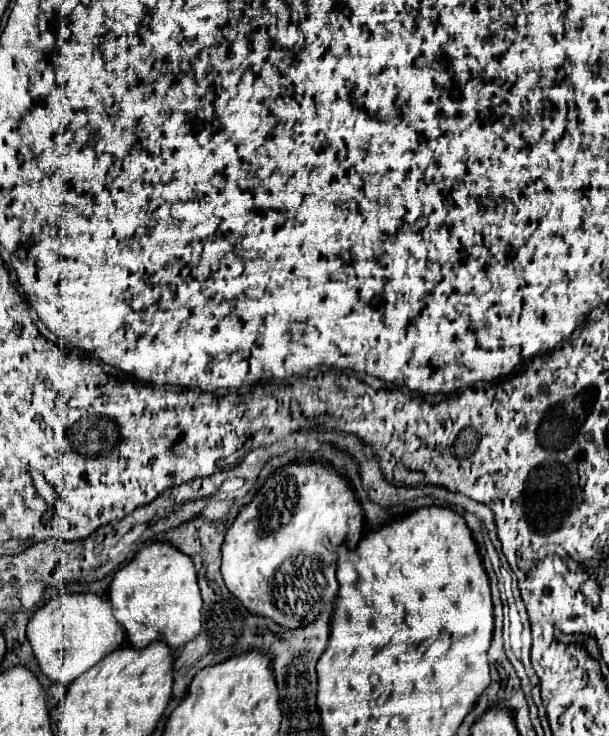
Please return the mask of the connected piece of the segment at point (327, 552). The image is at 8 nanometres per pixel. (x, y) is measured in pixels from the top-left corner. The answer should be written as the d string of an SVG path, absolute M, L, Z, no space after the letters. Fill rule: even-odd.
M292 463L288 465L282 473L270 477L264 487L258 491L258 497L254 495L254 499L244 505L238 513L238 517L234 519L234 523L230 525L228 533L226 533L226 539L222 543L222 577L224 577L224 583L228 587L228 591L254 615L260 615L260 617L268 617L272 619L274 623L286 627L286 629L300 629L300 627L306 627L308 623L312 623L320 613L322 609L334 601L336 593L338 593L338 579L336 579L336 559L338 559L338 547L340 545L346 545L348 549L354 549L362 537L362 531L364 531L364 515L362 515L362 509L360 509L360 503L356 501L346 477L342 477L334 467L330 465L324 465L324 463Z

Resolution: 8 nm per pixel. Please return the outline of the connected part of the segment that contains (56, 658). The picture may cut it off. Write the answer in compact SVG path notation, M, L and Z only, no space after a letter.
M64 595L50 599L34 613L26 635L40 671L50 681L62 685L70 685L76 677L86 673L126 641L124 629L112 617L108 599L98 595Z

